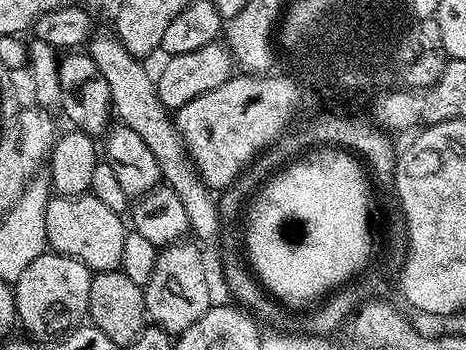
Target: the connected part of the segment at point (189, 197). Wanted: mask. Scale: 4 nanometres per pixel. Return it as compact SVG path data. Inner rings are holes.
M96 29L92 33L89 39L89 53L93 64L101 68L101 76L105 76L109 84L114 117L122 125L133 128L133 132L137 132L137 136L145 140L149 152L157 156L162 181L169 188L173 188L173 192L177 192L181 205L189 216L190 233L196 234L194 237L200 243L213 241L219 234L219 222L221 223L216 195L200 180L195 165L187 157L187 150L183 146L179 131L175 128L172 111L168 110L165 104L161 104L161 96L155 87L153 74L143 67L144 63L140 59L135 58L120 44L110 29Z

